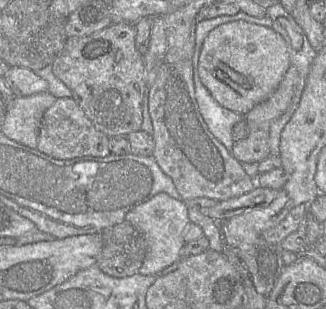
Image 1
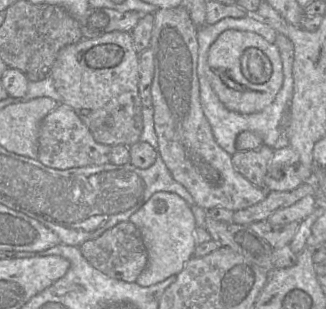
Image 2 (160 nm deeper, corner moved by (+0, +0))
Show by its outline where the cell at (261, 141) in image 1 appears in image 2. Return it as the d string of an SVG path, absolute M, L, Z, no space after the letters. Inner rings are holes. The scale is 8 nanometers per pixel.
M262 144L255 150L236 151L232 155L232 164L237 172L252 184L265 188L264 177L270 167L274 149Z

